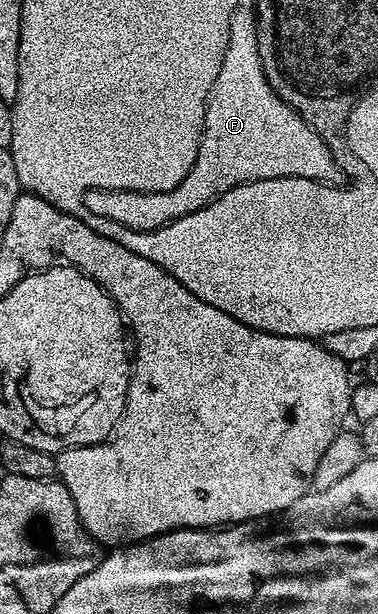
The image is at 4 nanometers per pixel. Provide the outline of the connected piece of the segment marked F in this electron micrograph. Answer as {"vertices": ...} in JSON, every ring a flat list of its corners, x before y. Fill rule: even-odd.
{"vertices":[[250,45,256,49,252,53,252,75,236,75,236,83,215,83,215,92,208,100,208,130,202,131,203,144,198,152,198,159,190,167,186,179,182,179,180,189,174,193,165,193,157,196,143,196,135,193,92,193,86,200,83,208,94,211,94,215,102,215,102,219,114,219,114,223,122,223,122,227,149,233,161,229,164,225,180,216,190,215,206,207,216,197,222,196,239,185,249,184,251,181,282,179,283,177,297,177,310,179,323,185,343,186,346,174,334,159,330,147,301,119,296,110,291,109,280,96,270,87,260,64,260,55,257,45]]}

